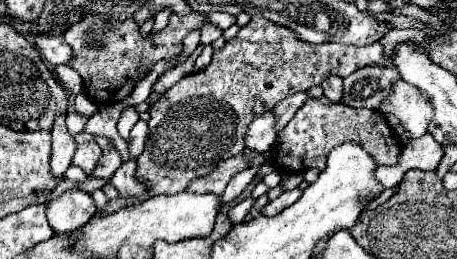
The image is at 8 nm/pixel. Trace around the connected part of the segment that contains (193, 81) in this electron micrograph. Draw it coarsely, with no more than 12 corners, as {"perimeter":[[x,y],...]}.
{"perimeter":[[253,16],[151,106],[137,178],[183,192],[279,100],[371,64]]}

